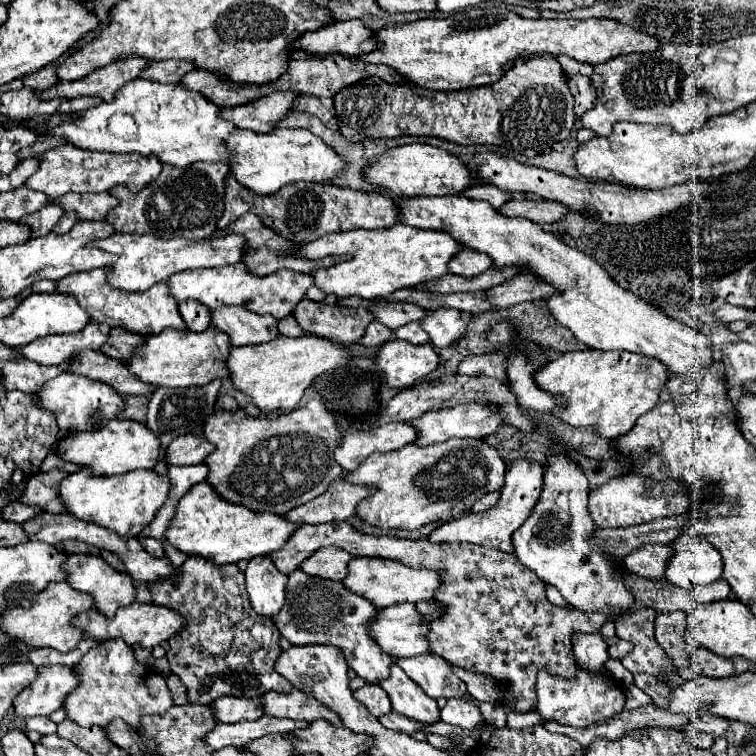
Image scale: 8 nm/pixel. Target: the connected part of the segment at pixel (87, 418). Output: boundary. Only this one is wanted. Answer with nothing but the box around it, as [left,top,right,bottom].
[34,371,124,433]

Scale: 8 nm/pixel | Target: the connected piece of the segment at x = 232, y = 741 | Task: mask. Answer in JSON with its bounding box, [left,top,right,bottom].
[204,717,308,749]

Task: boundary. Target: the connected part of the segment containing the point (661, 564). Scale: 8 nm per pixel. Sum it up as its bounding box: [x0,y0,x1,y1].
[624,545,674,579]

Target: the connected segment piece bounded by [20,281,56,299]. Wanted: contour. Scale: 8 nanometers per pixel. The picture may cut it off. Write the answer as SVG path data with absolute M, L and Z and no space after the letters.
M36 281L28 291L24 291L20 295L20 299L24 295L28 295L28 293L54 293L54 291L56 291L56 283L52 283L52 281Z

